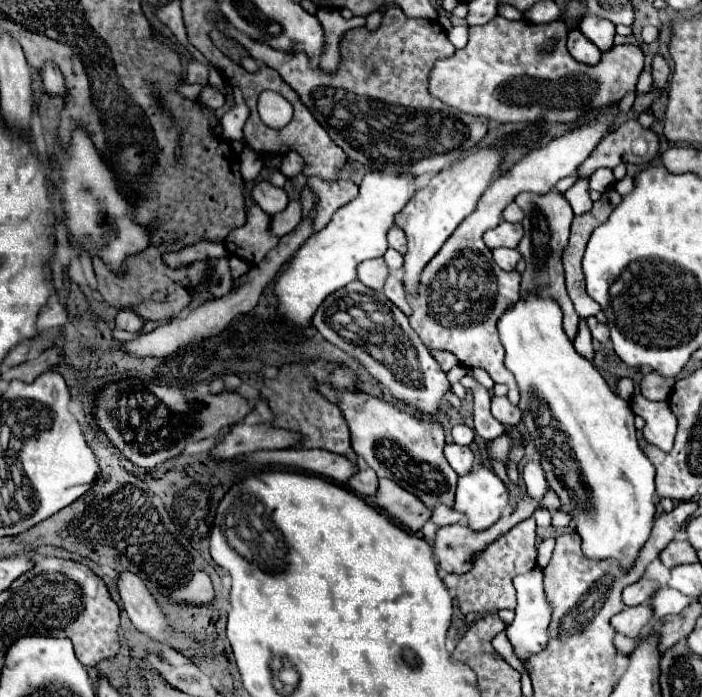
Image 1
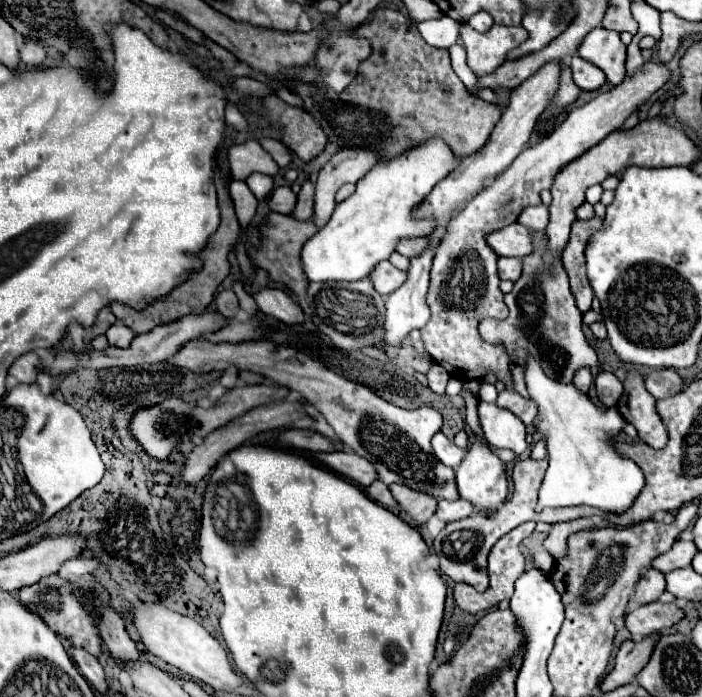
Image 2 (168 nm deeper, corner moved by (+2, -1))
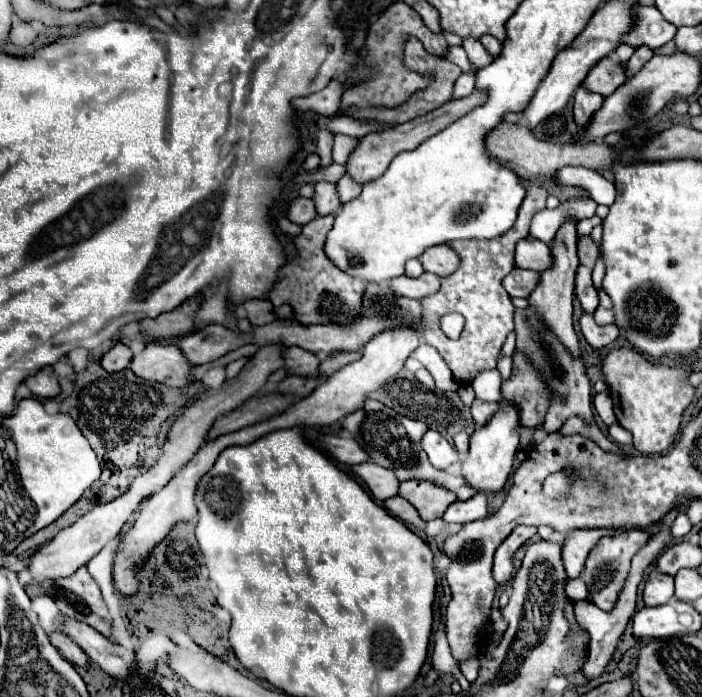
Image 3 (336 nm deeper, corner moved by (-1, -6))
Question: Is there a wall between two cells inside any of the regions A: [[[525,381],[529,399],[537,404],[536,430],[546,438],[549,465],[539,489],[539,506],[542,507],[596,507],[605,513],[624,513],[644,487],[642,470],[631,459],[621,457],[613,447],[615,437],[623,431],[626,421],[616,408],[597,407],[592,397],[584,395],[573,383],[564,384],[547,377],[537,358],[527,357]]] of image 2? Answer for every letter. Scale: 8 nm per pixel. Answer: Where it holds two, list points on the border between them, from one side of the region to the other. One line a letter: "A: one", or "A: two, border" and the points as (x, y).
A: one

